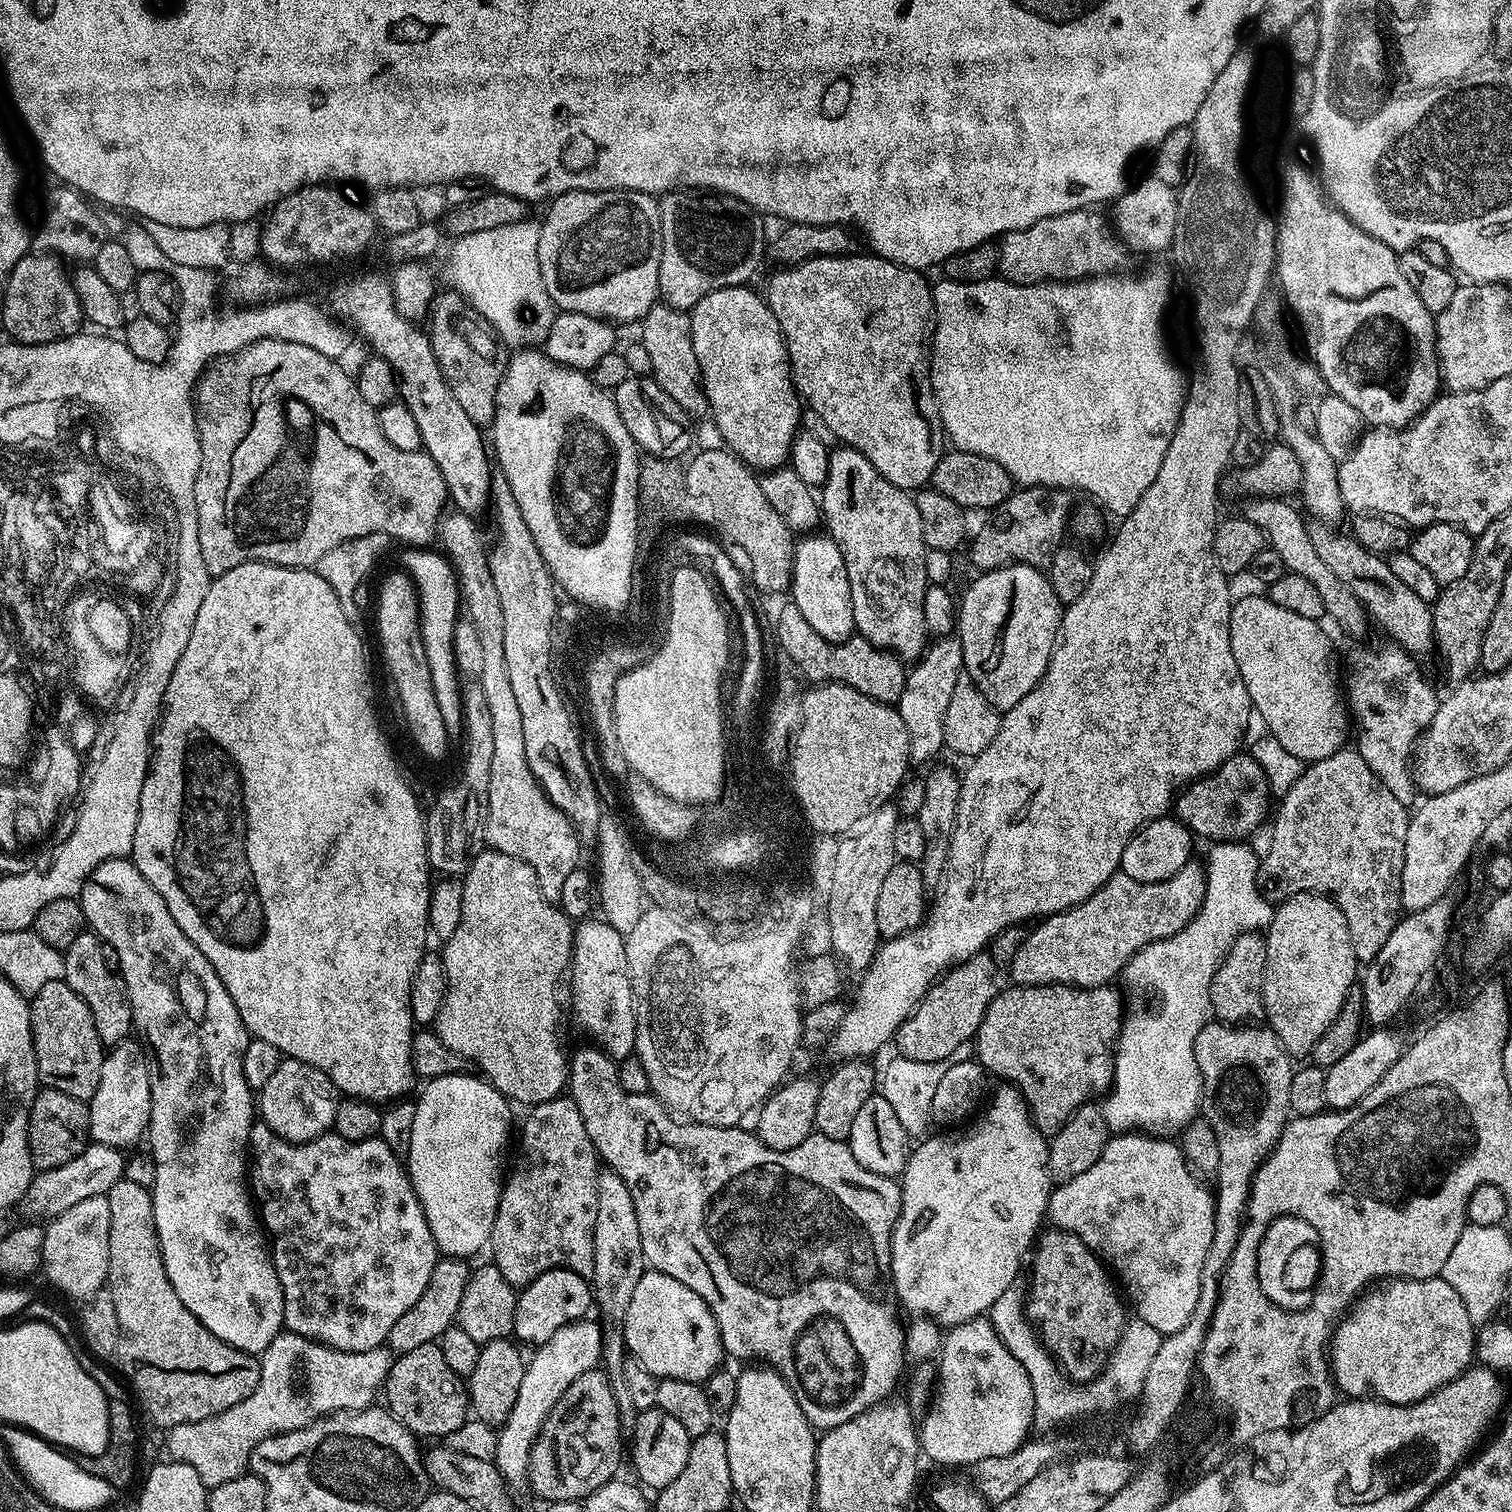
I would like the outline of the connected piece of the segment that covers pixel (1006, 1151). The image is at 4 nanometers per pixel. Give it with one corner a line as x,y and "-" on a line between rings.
1011,1086
1003,1087
993,1094
992,1105
988,1109
985,1107
971,1123
964,1126
969,1126
969,1128
961,1127
959,1130
944,1130
941,1131
944,1132
941,1136
929,1135
917,1143
921,1143
917,1148
915,1145
909,1151
908,1162
904,1166
902,1183
900,1184
902,1206
892,1231
892,1289
896,1292
899,1307
903,1311
905,1308
906,1311
913,1312
911,1314
913,1317
935,1320
941,1326
965,1324
967,1320
983,1317
988,1309
994,1306
994,1302
998,1302
998,1297
1009,1286
1017,1283
1018,1277
1016,1275
1020,1272
1020,1263
1023,1260
1025,1263
1026,1257
1041,1231
1042,1225
1040,1223
1045,1223
1048,1198
1051,1196
1054,1187
1048,1174
1049,1141
1046,1139
1045,1133
1039,1132
1036,1128
1032,1115
1028,1113
1028,1103
1024,1101
1024,1096
1020,1091

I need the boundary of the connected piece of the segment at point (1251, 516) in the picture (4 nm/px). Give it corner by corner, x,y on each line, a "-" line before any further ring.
1271,496
1252,498
1245,503
1248,505
1242,509
1242,515
1245,520
1254,522
1258,530
1262,530
1267,547
1278,550
1285,569
1291,575
1301,576
1314,582
1314,590
1322,594
1327,619
1332,619
1348,636
1362,635
1367,630
1368,624
1370,625
1370,617
1364,603
1352,593
1350,586
1346,586
1346,582
1342,582
1342,578
1338,578
1338,574
1334,574
1334,570
1330,570
1330,566
1326,566
1326,562
1322,562
1322,558
1318,558
1318,553
1315,552
1310,542
1308,524
1305,519
1303,521
1300,518
1301,513
1299,511
1296,513
1288,503
1287,499

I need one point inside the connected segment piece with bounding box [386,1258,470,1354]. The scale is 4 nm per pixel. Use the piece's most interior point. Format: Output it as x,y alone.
436,1311

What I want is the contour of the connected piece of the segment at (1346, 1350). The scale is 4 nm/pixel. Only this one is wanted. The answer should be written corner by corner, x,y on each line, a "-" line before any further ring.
1432,1276
1428,1280
1396,1278
1388,1286
1377,1296
1365,1295
1357,1299
1337,1323
1330,1341
1330,1371
1337,1389
1345,1397
1413,1404
1473,1367
1477,1329
1457,1291
1440,1276

